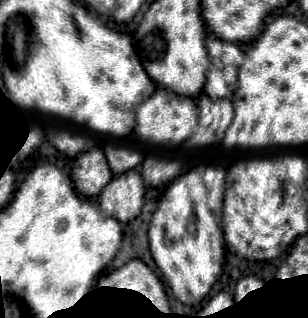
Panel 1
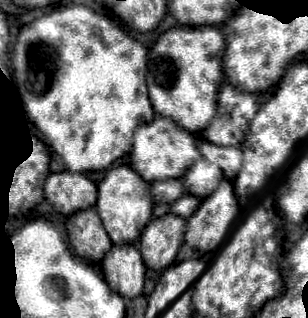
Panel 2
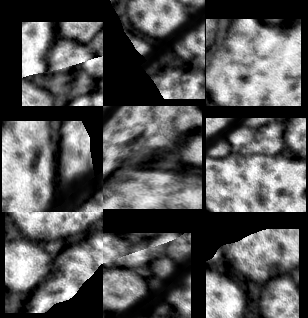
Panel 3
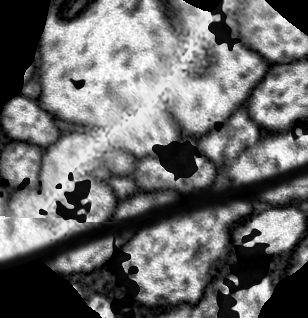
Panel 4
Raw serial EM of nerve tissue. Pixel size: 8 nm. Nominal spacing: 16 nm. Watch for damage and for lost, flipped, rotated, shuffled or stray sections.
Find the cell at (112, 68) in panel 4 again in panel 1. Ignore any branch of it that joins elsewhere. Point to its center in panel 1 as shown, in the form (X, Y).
(75, 74)

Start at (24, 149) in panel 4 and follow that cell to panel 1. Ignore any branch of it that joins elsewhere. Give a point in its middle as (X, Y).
(91, 174)

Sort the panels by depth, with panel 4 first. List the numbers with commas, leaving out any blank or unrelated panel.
4, 1, 3, 2

